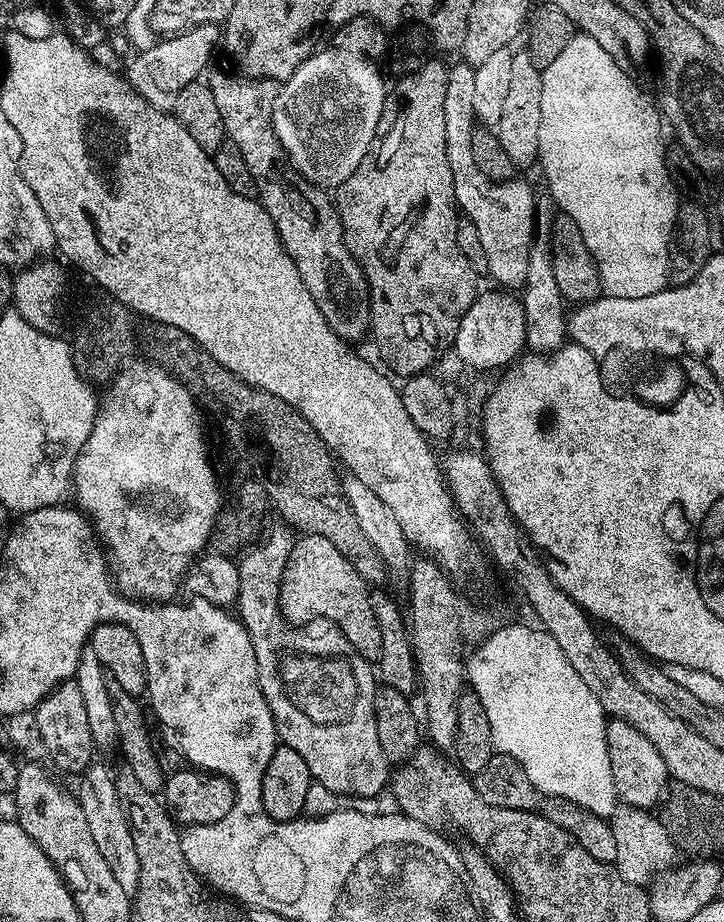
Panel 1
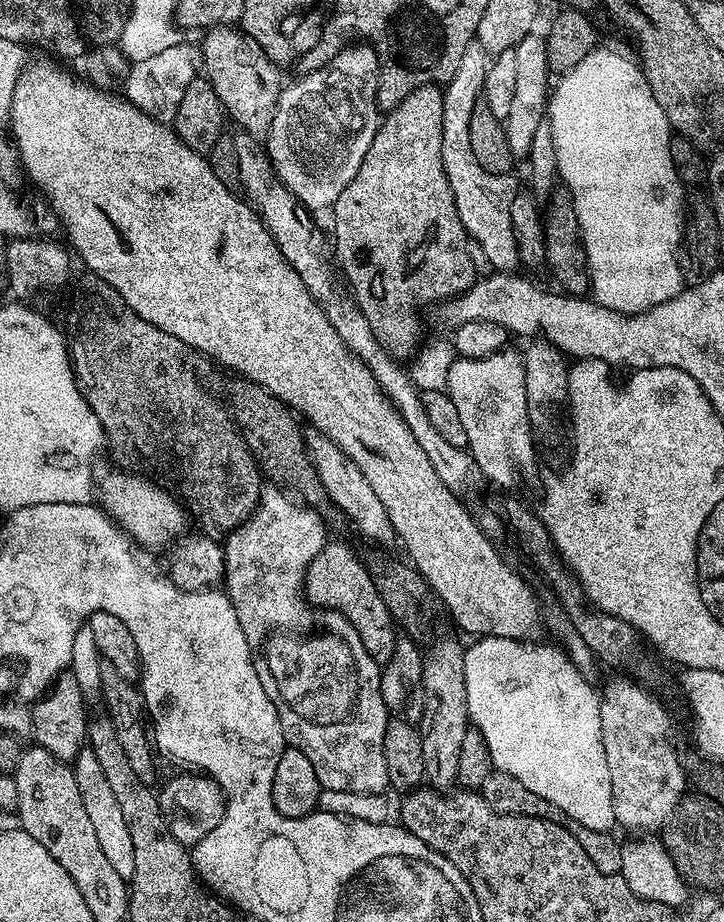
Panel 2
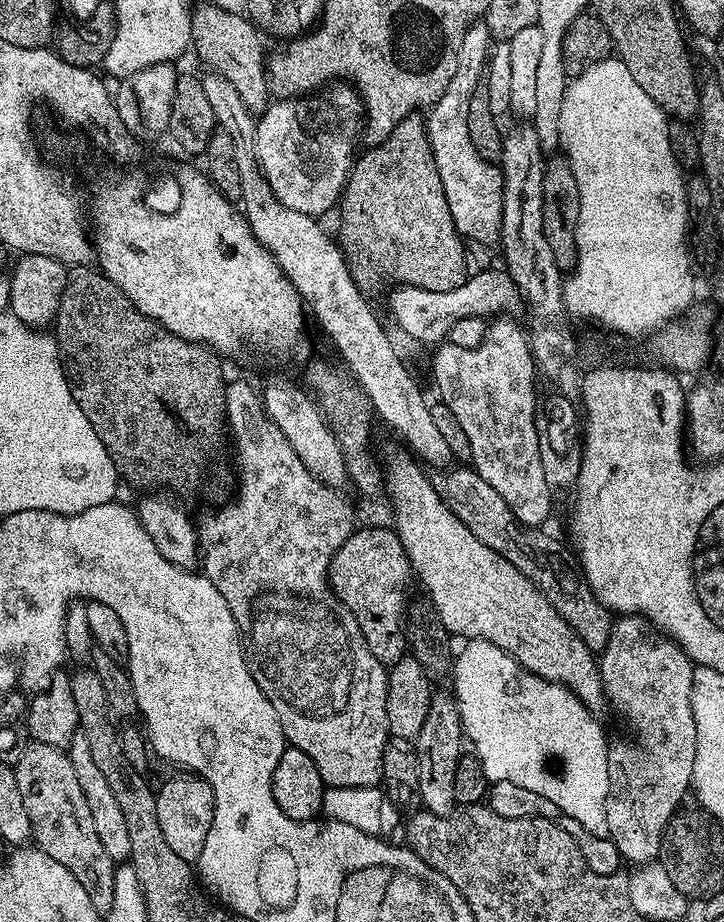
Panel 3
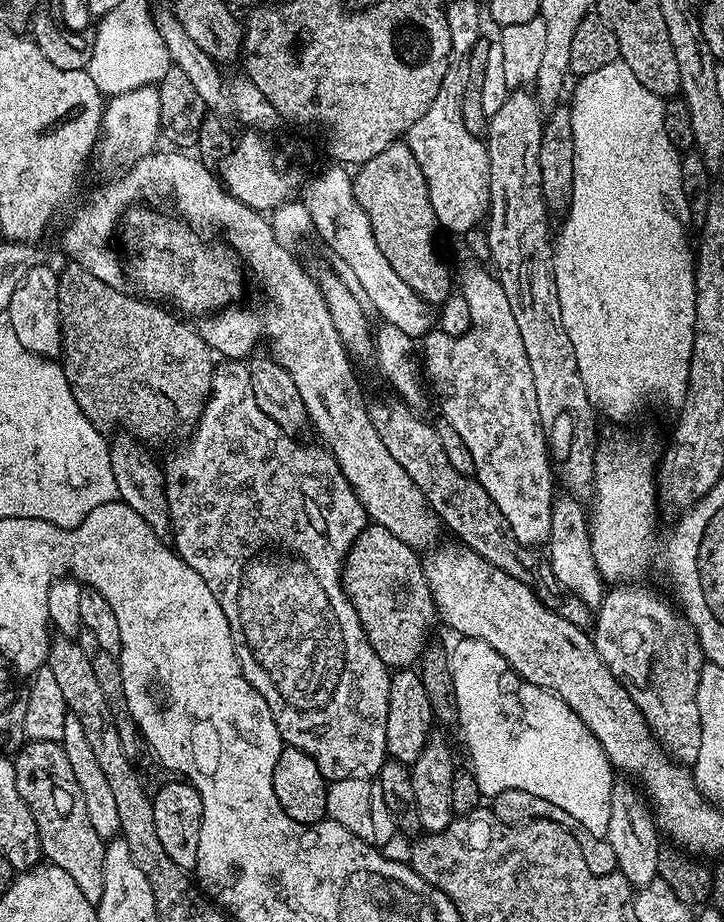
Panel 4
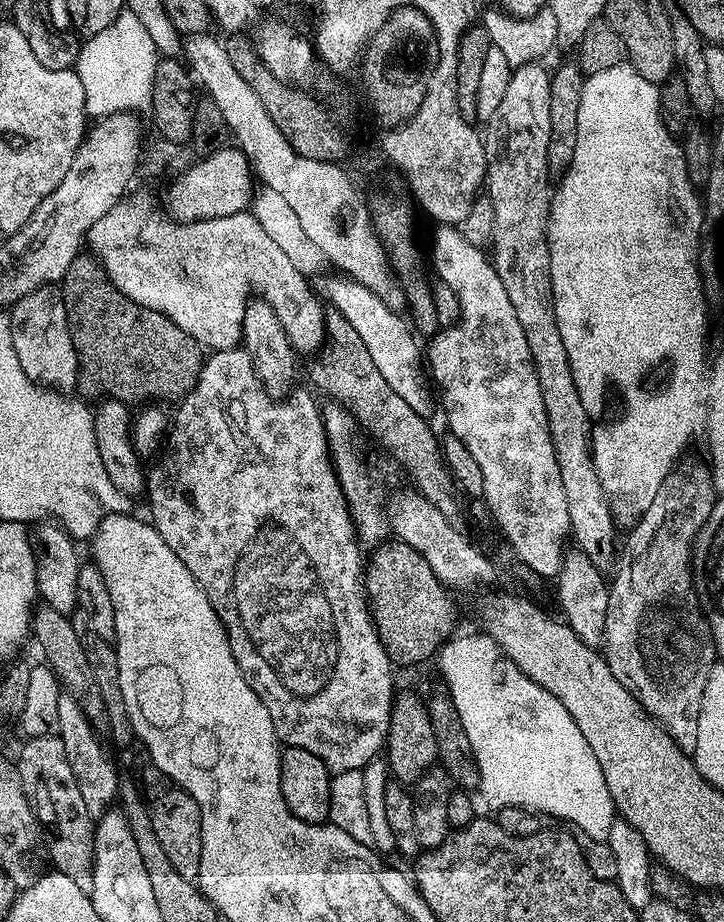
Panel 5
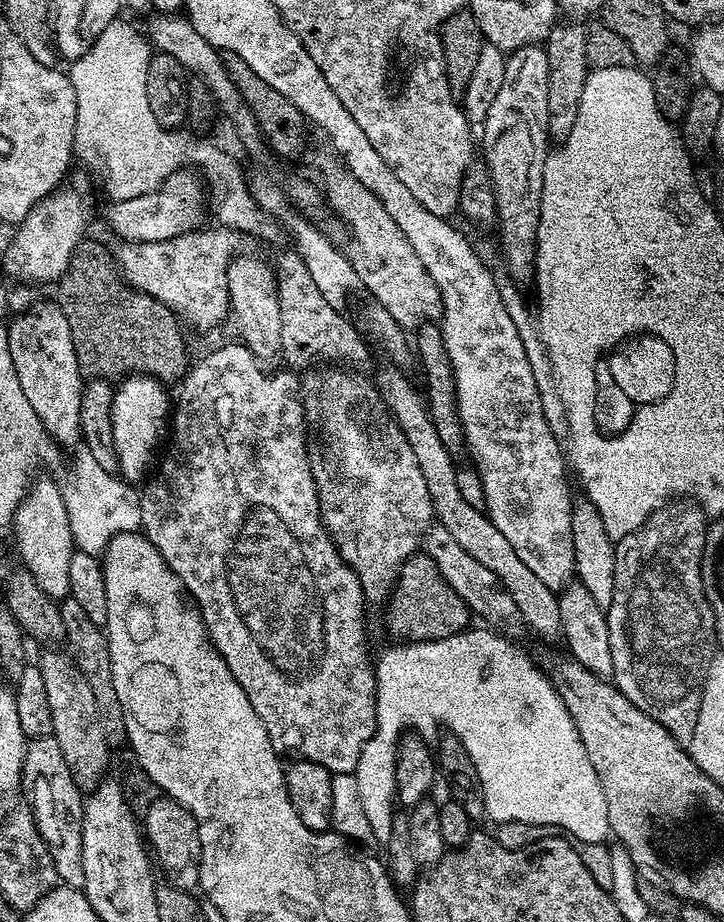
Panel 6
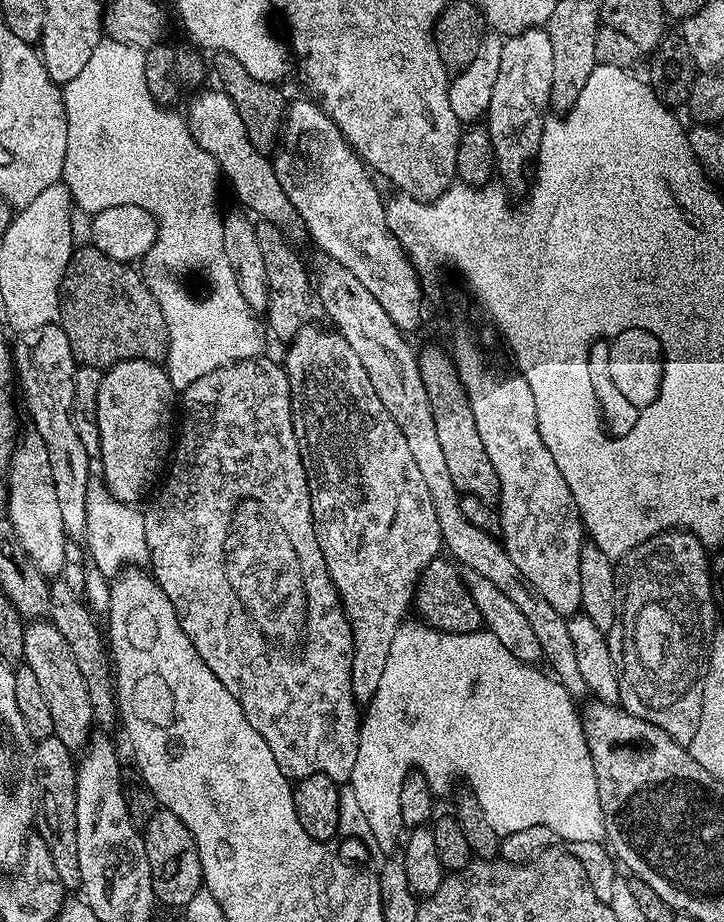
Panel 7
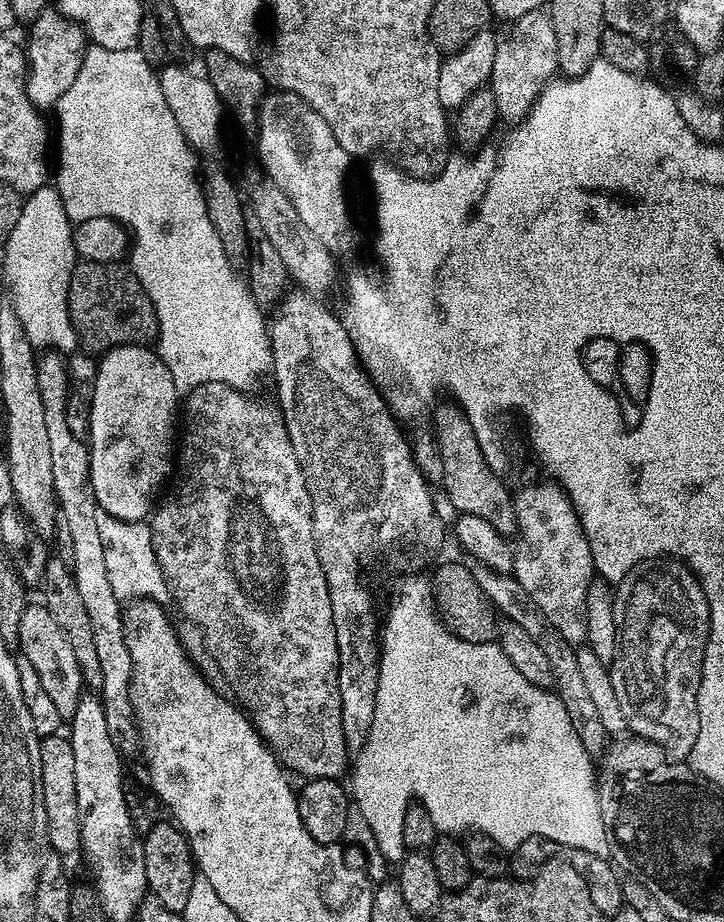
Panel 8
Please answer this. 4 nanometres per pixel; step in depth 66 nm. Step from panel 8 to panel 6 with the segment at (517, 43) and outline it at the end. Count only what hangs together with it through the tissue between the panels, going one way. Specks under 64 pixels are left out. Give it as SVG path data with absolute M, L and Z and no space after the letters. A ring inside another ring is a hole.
M539 44L515 48L506 59L506 78L494 97L494 103L482 125L484 153L482 159L490 170L496 195L496 219L500 226L500 244L504 247L504 264L516 280L533 279L536 271L536 231L542 206L542 174L550 151L548 115L546 114L546 86L550 78L547 51Z

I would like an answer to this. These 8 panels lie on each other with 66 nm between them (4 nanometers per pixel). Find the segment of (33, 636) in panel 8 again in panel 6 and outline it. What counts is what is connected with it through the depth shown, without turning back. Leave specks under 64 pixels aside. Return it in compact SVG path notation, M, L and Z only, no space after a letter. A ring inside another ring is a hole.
M44 650L41 652L44 653L40 656L38 667L42 674L42 682L46 686L46 699L50 702L50 718L54 718L54 730L51 736L58 742L62 750L62 758L66 758L66 770L70 770L70 778L74 778L81 793L90 793L99 786L101 780L105 779L107 772L104 771L108 768L108 755L110 755L106 734L102 734L102 722L98 722L98 706L94 706L94 694L67 651Z

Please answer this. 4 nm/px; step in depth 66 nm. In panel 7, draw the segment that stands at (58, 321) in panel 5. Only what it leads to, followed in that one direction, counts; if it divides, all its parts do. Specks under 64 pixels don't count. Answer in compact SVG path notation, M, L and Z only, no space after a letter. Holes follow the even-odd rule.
M59 323L38 328L21 335L19 339L20 345L14 348L18 386L24 390L24 402L32 418L31 427L40 435L42 442L46 442L46 450L50 454L50 471L54 474L54 490L58 493L64 532L73 541L80 542L86 530L86 498L88 484L94 479L94 464L86 454L82 438L78 438L72 421L74 374L78 365Z

